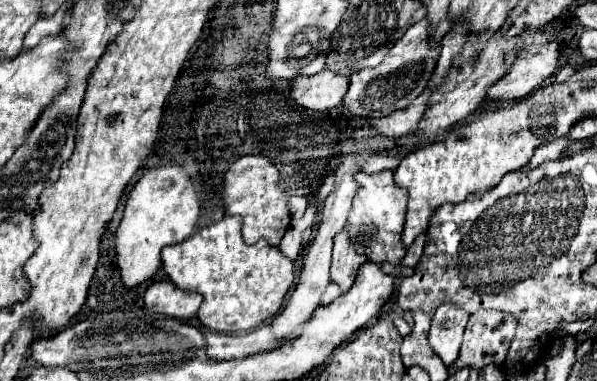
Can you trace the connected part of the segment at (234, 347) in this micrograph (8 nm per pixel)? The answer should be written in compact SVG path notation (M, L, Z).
M263 325L259 329L241 335L225 335L225 333L209 331L205 333L207 355L215 361L223 361L223 359L239 359L245 355L255 355L267 349L275 349L279 347L279 343L271 339L273 333L269 331L271 331L269 325Z

